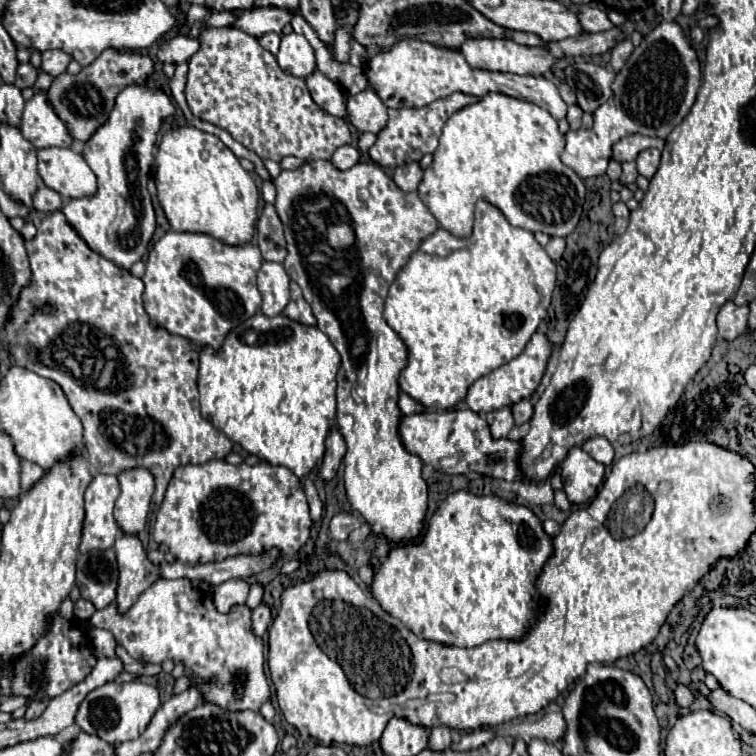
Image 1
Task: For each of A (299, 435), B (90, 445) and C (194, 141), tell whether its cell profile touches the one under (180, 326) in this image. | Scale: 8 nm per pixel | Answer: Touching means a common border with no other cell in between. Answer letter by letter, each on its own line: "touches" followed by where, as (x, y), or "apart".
A: touches (227, 333)
B: touches (161, 325)
C: touches (211, 235)

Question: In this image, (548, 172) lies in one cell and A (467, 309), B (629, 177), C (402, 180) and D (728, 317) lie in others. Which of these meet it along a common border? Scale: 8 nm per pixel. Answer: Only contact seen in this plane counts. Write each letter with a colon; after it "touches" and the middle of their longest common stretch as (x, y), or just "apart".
A: touches (473, 220)
B: apart
C: touches (420, 180)
D: apart

